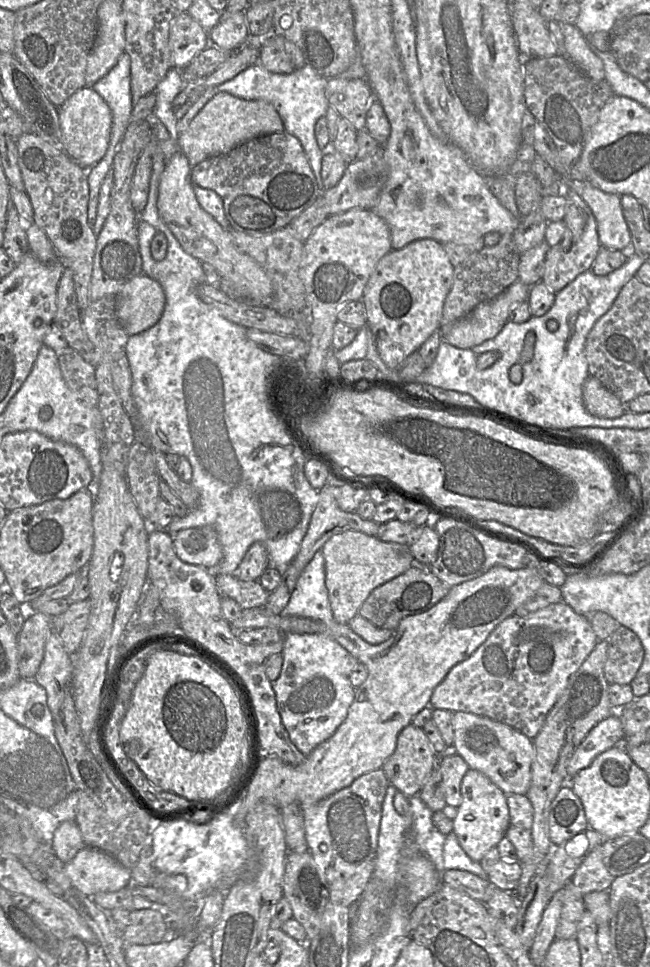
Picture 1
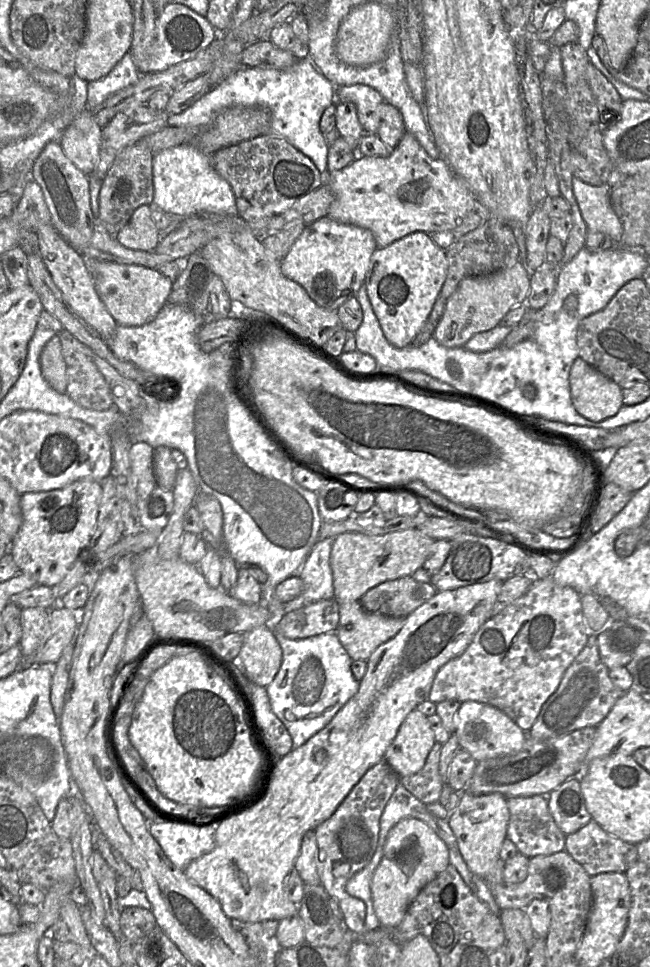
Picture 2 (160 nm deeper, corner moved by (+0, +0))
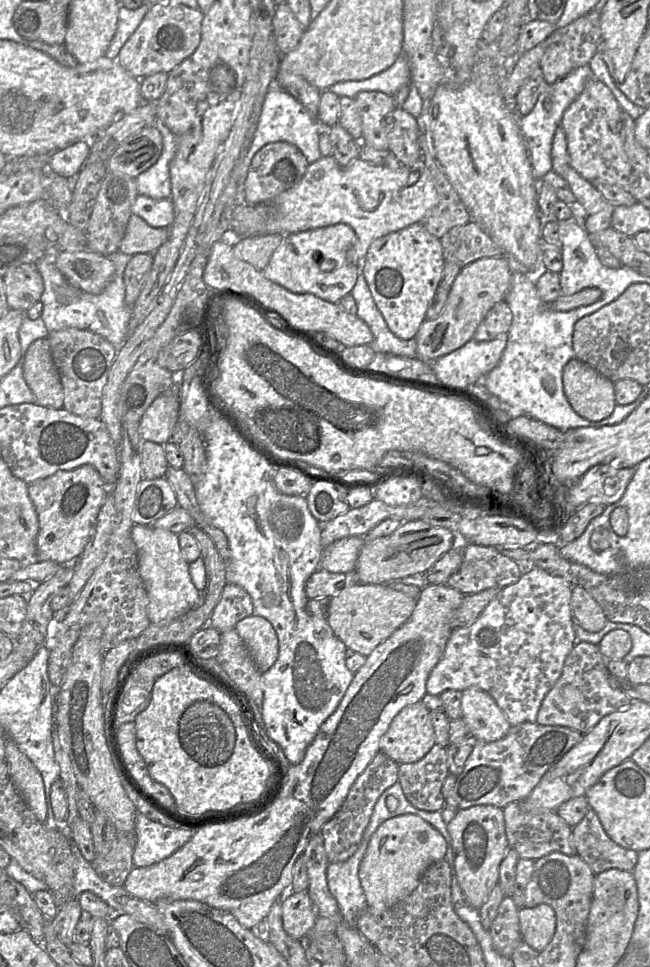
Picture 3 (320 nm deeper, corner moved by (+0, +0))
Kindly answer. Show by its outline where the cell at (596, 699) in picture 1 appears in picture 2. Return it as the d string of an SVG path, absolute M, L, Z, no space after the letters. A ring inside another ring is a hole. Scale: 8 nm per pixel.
M593 635L567 668L557 690L544 703L534 725L527 733L533 739L545 740L585 727L597 727L624 693L626 692L613 684L609 669L600 659L597 636Z

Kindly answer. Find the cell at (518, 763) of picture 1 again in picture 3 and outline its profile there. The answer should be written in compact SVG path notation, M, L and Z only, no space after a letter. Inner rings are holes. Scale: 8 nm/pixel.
M475 686L462 691L461 719L475 741L500 740L511 728L511 724L494 699Z

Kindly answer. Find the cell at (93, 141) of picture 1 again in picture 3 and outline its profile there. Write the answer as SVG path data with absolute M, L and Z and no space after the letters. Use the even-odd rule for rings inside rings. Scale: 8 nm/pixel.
M90 140L76 142L51 154L47 169L65 178L75 178L90 153Z

